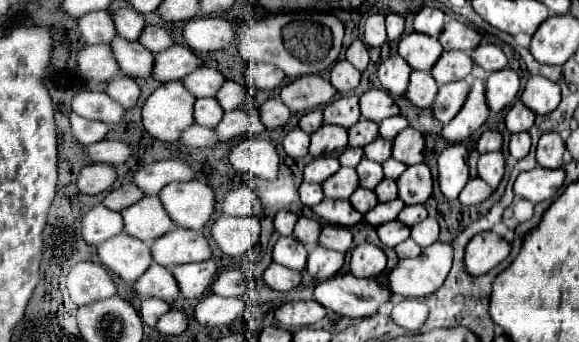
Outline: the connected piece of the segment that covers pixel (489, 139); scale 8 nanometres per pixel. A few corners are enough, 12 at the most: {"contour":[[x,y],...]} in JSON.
{"contour":[[484,131],[476,149],[480,153],[500,151],[502,135]]}

